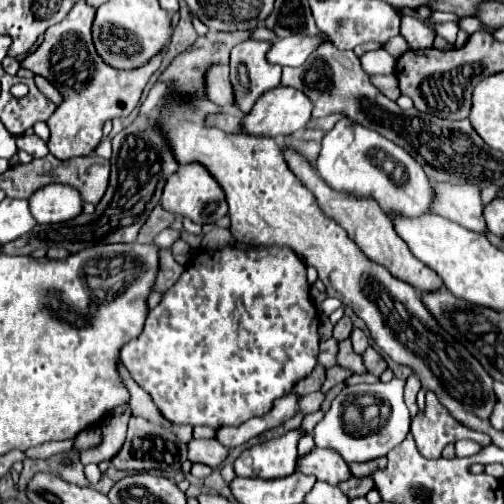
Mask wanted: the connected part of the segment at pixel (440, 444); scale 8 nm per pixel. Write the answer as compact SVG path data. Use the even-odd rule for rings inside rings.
M426 392L426 412L418 414L412 420L412 438L416 442L418 452L432 460L440 458L440 452L446 444L458 442L462 438L470 438L474 442L480 442L482 446L492 444L488 434L476 432L460 424L436 398L434 392Z

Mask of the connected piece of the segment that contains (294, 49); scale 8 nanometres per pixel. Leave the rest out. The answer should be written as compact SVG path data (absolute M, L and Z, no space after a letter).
M324 34L320 38L308 38L308 36L280 38L266 52L266 60L270 64L298 68L298 66L302 66L306 62L306 58L314 52L314 48L318 48L322 38L324 38Z

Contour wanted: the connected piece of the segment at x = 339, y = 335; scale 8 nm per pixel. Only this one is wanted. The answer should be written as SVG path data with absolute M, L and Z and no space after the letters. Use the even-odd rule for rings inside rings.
M344 316L344 318L334 326L334 338L336 338L338 342L342 342L342 340L350 338L350 334L352 334L352 320L350 320L350 316Z

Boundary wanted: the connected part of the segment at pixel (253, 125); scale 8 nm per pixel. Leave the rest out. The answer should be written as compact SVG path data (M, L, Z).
M276 86L272 90L268 90L264 96L260 96L260 100L254 104L252 112L248 116L244 116L242 120L242 128L248 134L256 134L256 136L290 136L298 130L304 130L306 124L312 118L312 102L310 98L292 88L292 86Z

